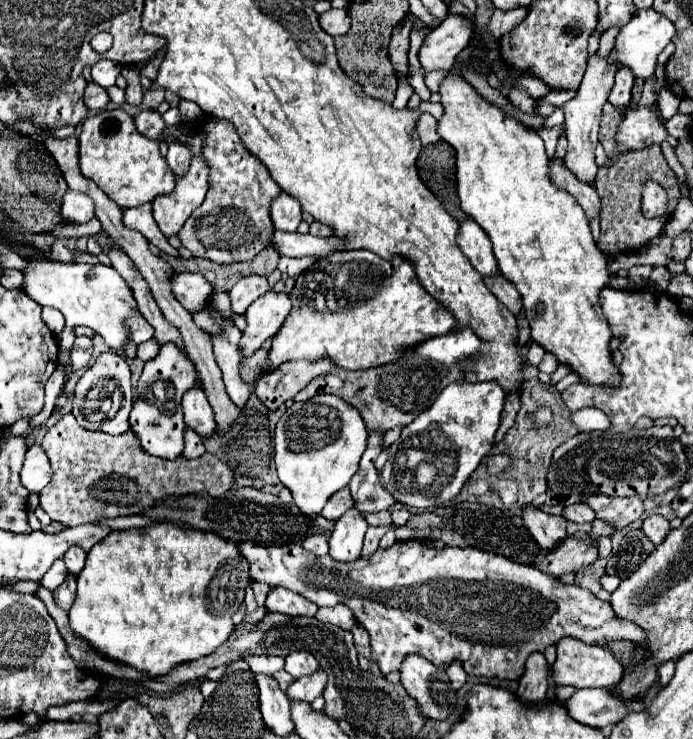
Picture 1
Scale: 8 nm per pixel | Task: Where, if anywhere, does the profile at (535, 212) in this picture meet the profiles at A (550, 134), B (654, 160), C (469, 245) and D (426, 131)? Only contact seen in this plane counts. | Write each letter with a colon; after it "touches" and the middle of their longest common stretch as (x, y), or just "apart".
A: touches (544, 145)
B: touches (601, 250)
C: touches (488, 239)
D: touches (437, 131)

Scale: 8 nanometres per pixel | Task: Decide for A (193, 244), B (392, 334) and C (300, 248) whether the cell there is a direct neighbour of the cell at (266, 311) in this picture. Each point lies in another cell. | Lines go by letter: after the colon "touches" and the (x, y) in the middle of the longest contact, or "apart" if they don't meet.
A: apart
B: touches (285, 317)
C: apart

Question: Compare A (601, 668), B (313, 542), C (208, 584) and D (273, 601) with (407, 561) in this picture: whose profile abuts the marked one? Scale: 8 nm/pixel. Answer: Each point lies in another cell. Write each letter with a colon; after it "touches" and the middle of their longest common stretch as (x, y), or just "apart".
A: touches (580, 640)
B: touches (313, 552)
C: touches (245, 560)
D: touches (297, 593)

